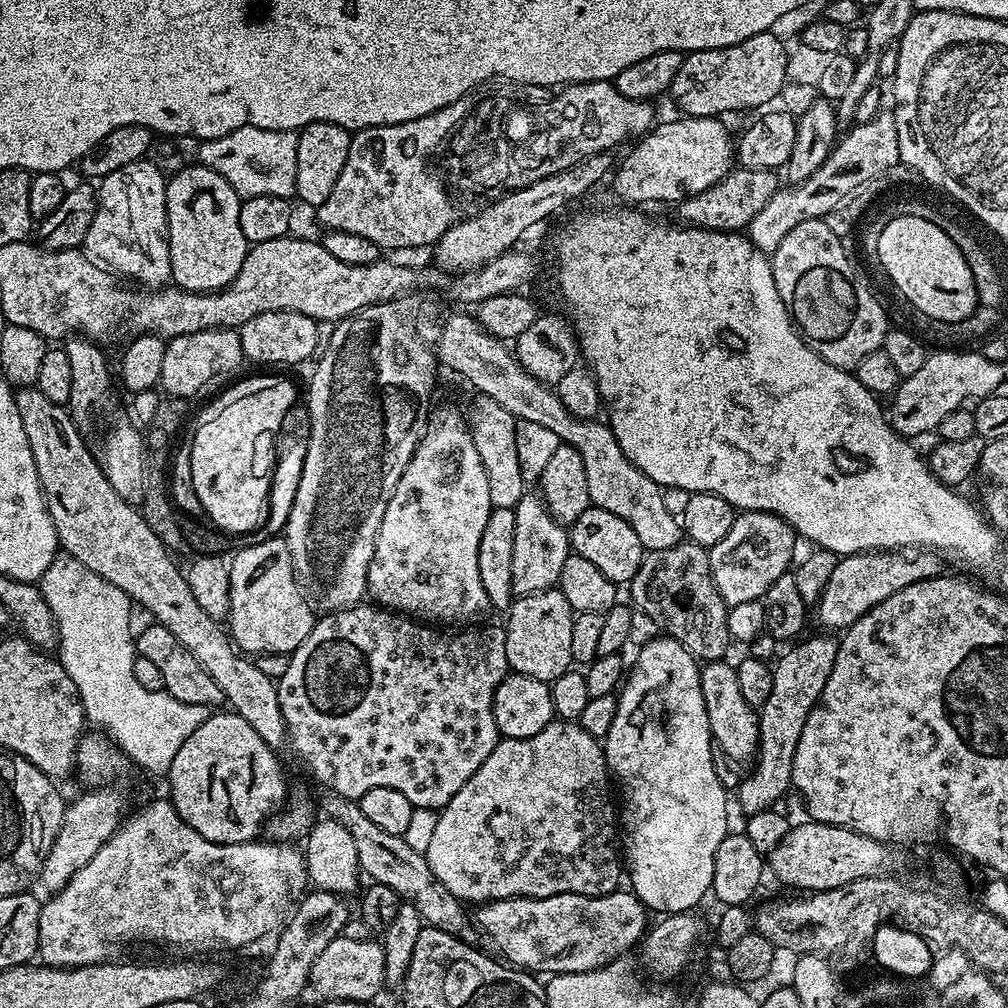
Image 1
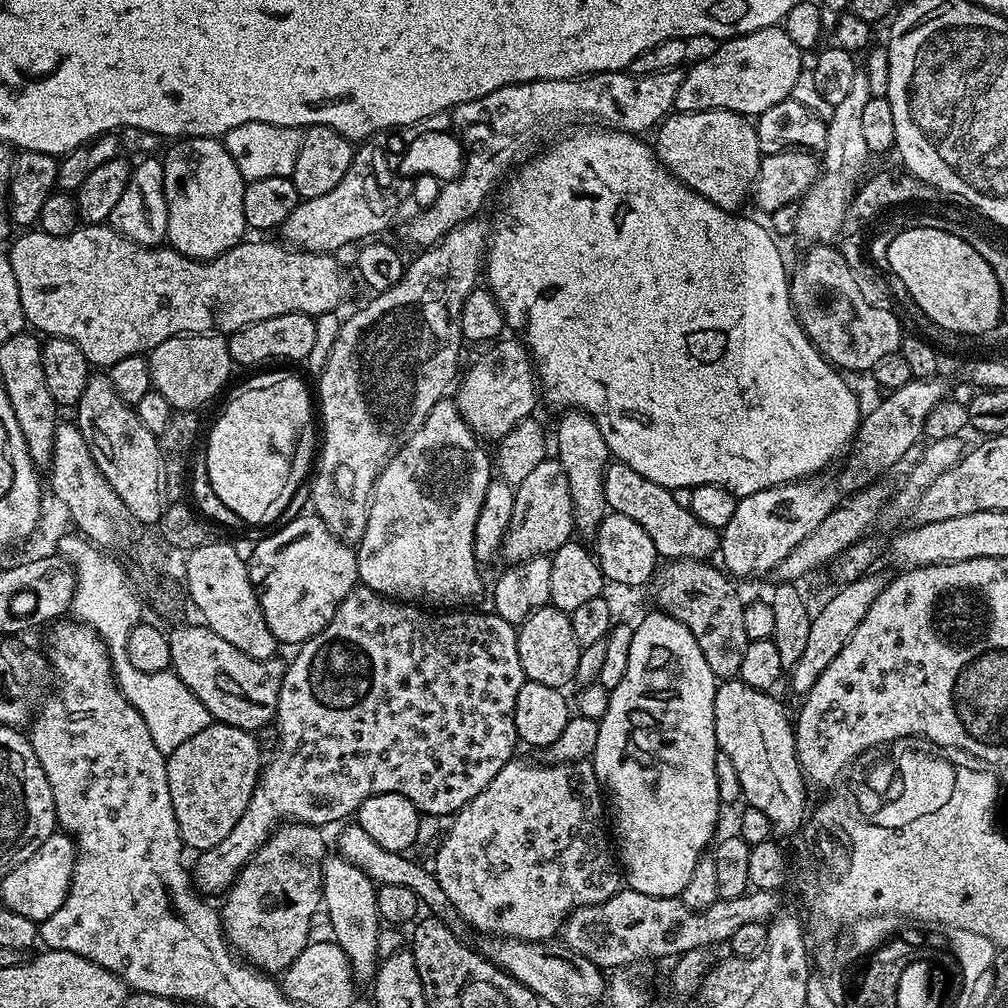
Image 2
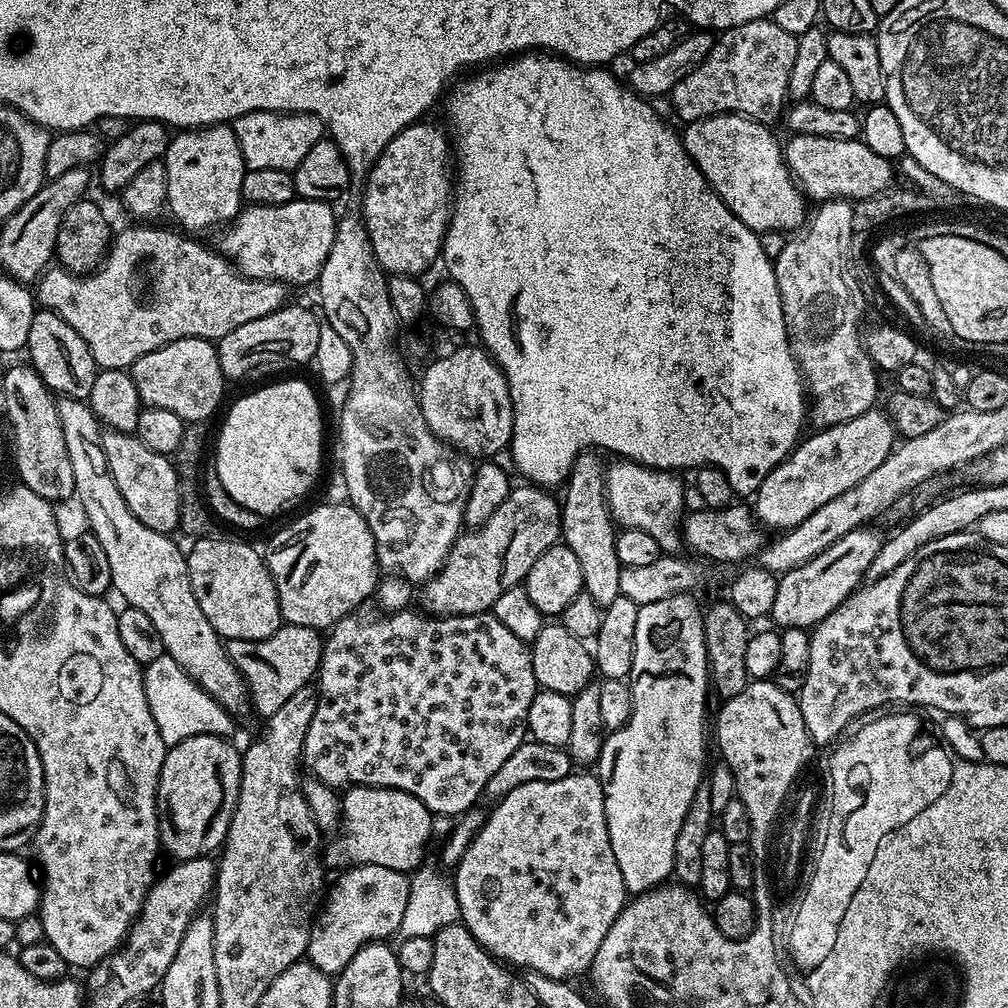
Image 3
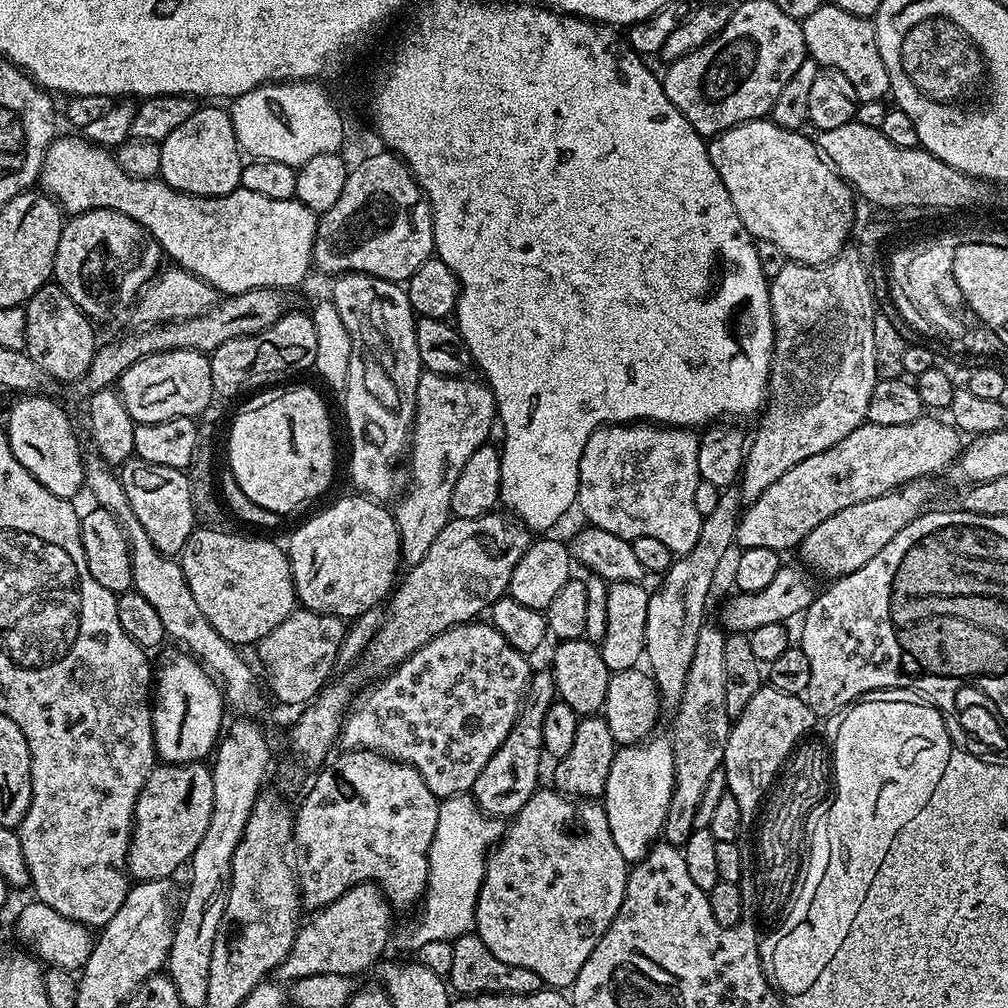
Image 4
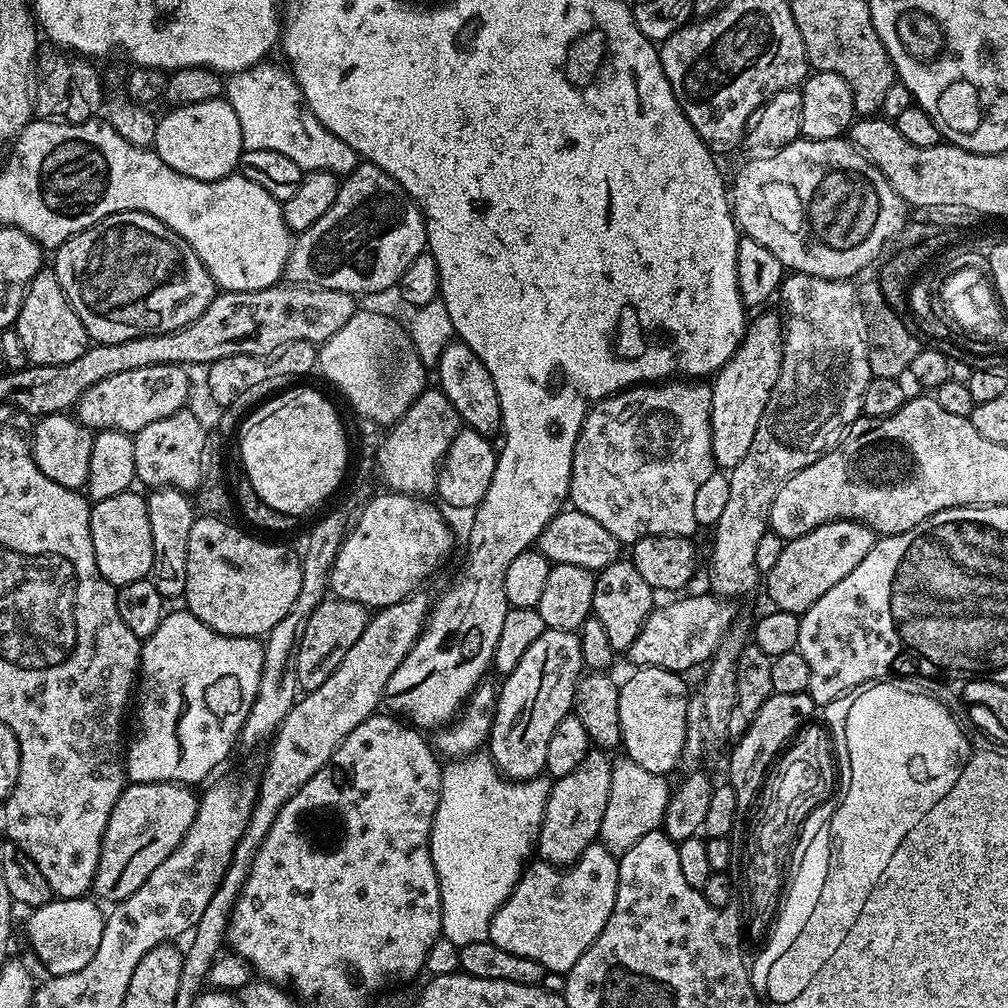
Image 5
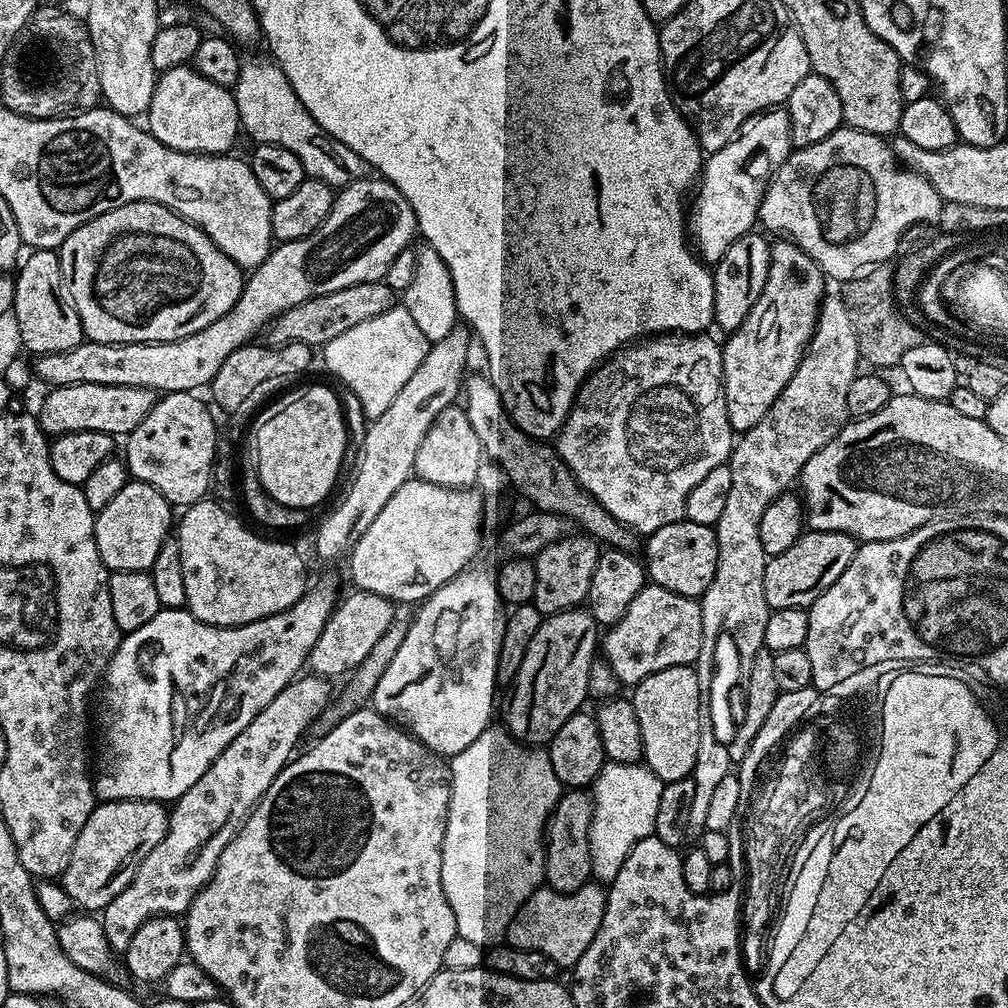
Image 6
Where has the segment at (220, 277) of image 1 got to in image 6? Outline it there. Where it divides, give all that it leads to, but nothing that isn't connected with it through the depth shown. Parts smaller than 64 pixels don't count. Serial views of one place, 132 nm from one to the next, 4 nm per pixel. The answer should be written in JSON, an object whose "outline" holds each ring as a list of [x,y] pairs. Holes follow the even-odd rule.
{"outline":[[[175,64],[157,75],[147,120],[147,131],[158,138],[158,142],[179,152],[200,152],[204,156],[231,153],[236,135],[239,137],[242,132],[235,95],[218,86],[218,82],[210,82],[188,64]]]}

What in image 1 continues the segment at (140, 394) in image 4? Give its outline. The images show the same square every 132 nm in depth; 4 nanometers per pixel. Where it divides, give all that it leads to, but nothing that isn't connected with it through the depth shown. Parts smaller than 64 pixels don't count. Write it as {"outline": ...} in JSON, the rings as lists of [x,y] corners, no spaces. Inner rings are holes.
{"outline":[[[211,328],[194,334],[174,336],[166,343],[159,387],[169,396],[193,398],[207,384],[216,384],[223,376],[234,375],[240,364],[244,363],[240,333],[235,328]]]}

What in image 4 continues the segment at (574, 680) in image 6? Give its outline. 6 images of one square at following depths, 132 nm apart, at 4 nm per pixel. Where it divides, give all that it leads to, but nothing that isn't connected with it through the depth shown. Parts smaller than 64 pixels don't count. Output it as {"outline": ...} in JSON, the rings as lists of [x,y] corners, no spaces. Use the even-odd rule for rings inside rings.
{"outline":[[[537,671],[521,705],[520,718],[516,720],[506,741],[502,742],[494,757],[486,762],[485,769],[475,779],[470,794],[479,808],[493,819],[506,820],[515,816],[538,790],[540,760],[544,758],[542,722],[545,720],[546,710],[554,703],[555,698],[555,684],[551,671]]]}

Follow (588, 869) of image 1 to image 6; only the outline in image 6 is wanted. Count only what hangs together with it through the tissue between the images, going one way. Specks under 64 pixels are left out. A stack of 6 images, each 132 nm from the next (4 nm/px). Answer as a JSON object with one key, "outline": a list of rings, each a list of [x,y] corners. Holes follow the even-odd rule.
{"outline":[[[596,882],[583,884],[573,892],[556,892],[550,887],[541,886],[530,894],[530,898],[526,898],[526,902],[510,922],[507,943],[513,944],[515,948],[538,950],[538,954],[546,954],[546,958],[550,958],[561,969],[571,969],[578,962],[578,958],[586,954],[586,946],[594,942],[594,934],[598,934],[598,926],[602,926],[602,914],[606,910],[607,897],[607,891]]]}

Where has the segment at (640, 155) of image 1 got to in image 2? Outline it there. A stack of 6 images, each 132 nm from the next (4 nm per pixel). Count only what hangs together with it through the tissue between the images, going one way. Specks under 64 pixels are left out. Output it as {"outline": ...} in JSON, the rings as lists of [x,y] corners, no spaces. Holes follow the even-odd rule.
{"outline":[[[726,110],[676,112],[669,115],[655,129],[655,136],[654,151],[660,163],[687,188],[694,189],[710,202],[717,204],[719,208],[729,210],[739,209],[739,204],[749,199],[762,159],[756,129],[751,119],[741,116],[739,112],[727,112]]]}

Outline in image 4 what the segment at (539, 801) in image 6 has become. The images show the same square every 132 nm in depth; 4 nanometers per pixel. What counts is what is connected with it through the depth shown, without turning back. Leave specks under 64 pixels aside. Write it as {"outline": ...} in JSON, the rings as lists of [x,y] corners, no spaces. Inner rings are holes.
{"outline":[[[471,795],[449,796],[439,801],[438,826],[428,851],[428,885],[419,905],[420,917],[409,932],[397,931],[394,948],[415,953],[426,942],[453,941],[476,927],[476,903],[484,881],[490,849],[502,835],[502,824],[483,812]]]}

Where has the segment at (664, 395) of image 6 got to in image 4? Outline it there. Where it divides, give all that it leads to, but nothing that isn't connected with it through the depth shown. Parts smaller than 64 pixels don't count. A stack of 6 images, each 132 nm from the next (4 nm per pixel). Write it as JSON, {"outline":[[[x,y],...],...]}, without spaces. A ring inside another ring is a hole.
{"outline":[[[651,422],[610,424],[595,428],[586,442],[580,459],[580,485],[576,491],[576,504],[593,528],[610,530],[623,540],[658,538],[673,554],[694,550],[704,520],[694,507],[694,490],[700,485],[698,474],[698,446],[700,437],[692,430],[677,430],[657,426]]]}

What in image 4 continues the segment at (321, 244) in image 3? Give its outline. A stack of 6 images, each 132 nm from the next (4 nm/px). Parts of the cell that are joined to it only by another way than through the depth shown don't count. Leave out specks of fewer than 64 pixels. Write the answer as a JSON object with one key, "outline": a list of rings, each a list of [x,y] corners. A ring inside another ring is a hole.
{"outline":[[[80,134],[57,135],[44,155],[38,184],[65,213],[105,208],[126,214],[160,243],[160,251],[167,259],[169,256],[170,261],[204,280],[220,294],[237,296],[255,288],[296,288],[307,278],[308,268],[313,267],[312,251],[318,216],[295,198],[265,198],[241,187],[225,196],[191,196],[170,187],[159,178],[143,180],[128,176],[122,166],[118,166],[115,155],[109,149],[92,144]]]}

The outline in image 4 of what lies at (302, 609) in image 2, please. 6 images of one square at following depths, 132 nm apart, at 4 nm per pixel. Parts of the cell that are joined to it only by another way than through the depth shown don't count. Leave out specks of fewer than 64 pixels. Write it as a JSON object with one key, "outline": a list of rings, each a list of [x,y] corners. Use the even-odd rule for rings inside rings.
{"outline":[[[363,494],[353,495],[334,501],[317,516],[310,517],[301,528],[293,530],[292,537],[286,543],[297,601],[318,614],[341,618],[361,616],[363,612],[381,605],[388,598],[401,571],[400,532],[396,529],[395,515],[389,509],[387,512],[385,505],[375,499]]]}

